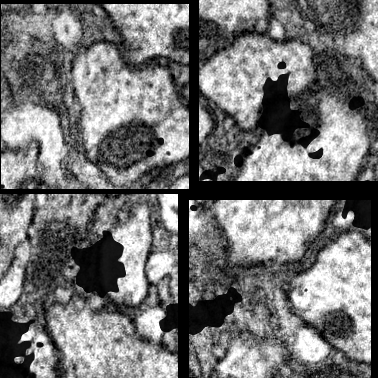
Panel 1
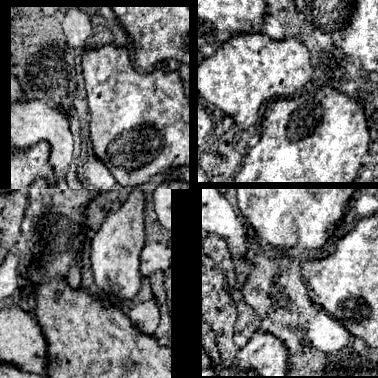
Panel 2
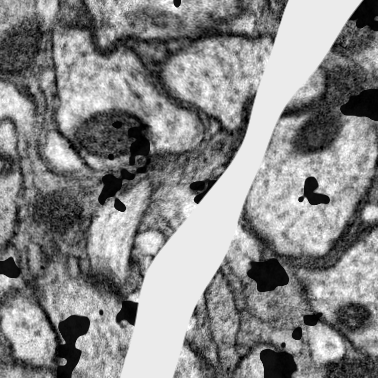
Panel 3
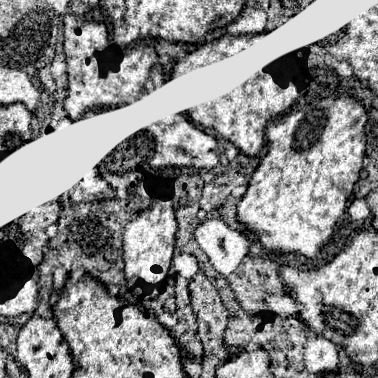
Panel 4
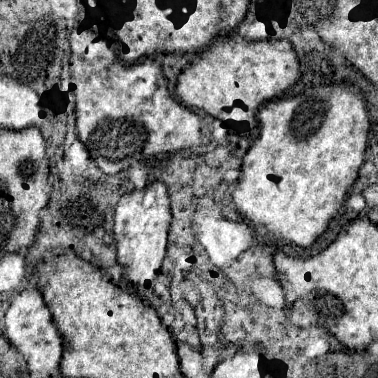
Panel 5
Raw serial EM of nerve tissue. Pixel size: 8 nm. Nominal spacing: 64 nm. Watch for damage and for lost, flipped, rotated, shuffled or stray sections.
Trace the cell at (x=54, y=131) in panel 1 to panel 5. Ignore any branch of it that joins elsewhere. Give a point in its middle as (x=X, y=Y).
(x=3, y=101)

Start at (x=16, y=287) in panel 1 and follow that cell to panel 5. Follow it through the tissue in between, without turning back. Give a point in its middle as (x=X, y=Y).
(x=8, y=273)

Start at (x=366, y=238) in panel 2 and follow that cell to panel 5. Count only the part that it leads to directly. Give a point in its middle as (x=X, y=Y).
(x=361, y=289)

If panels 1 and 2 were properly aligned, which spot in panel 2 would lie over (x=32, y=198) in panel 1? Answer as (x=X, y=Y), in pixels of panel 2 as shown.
(x=24, y=192)

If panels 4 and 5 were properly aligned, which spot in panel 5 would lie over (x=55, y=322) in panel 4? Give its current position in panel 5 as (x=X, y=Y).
(x=45, y=302)

